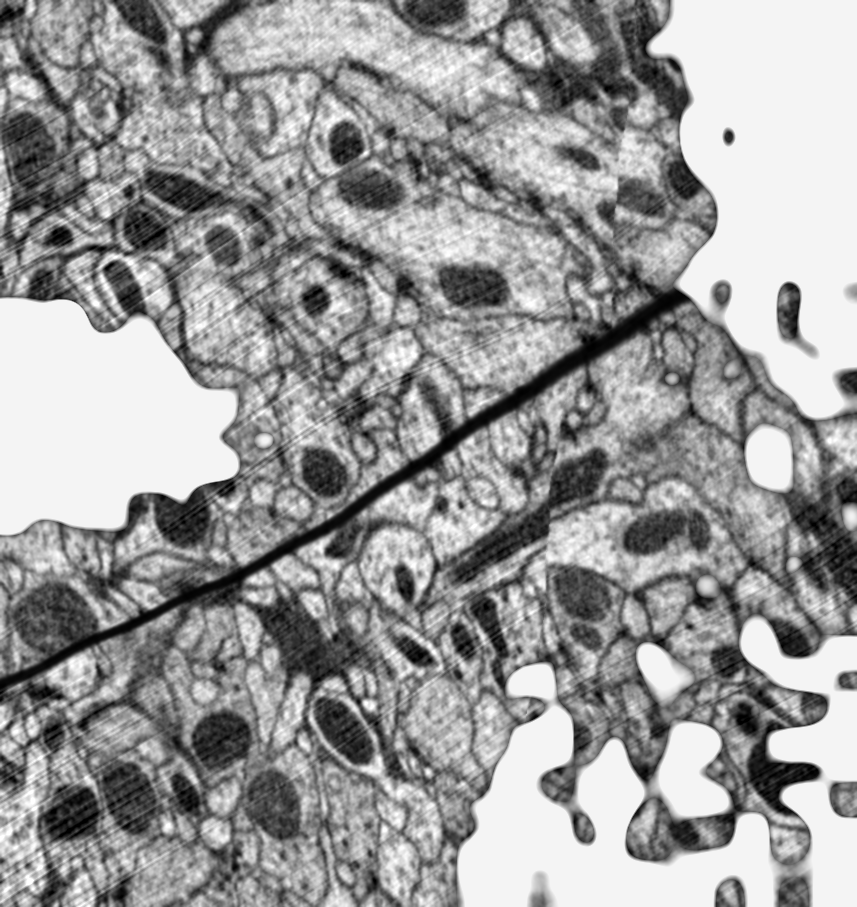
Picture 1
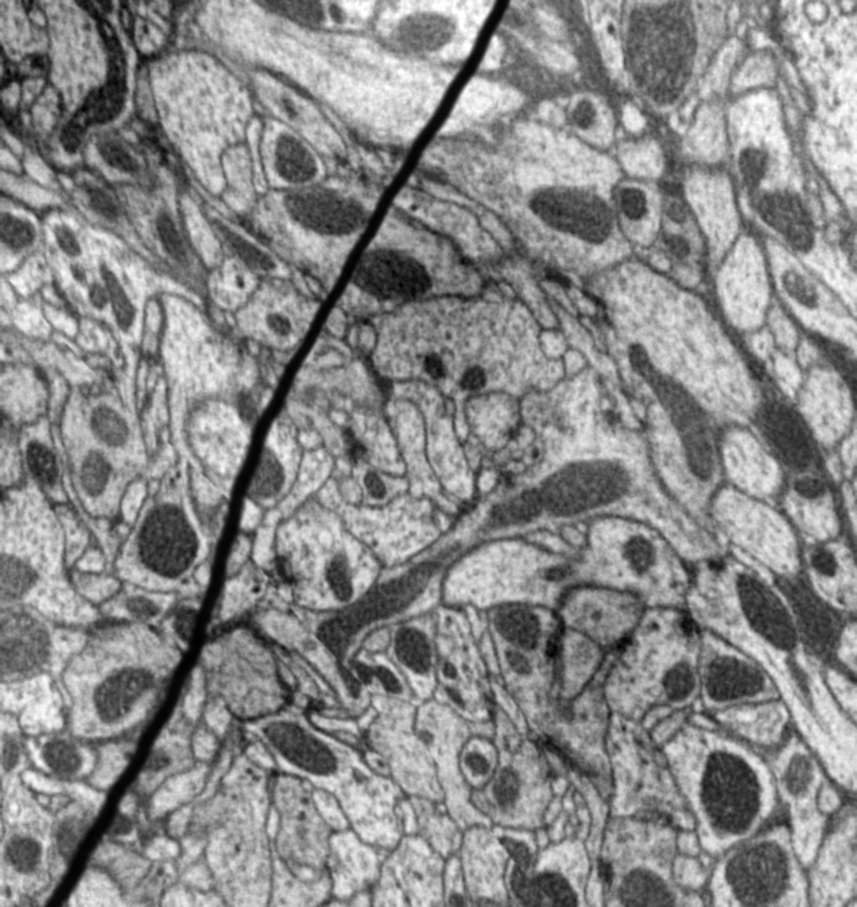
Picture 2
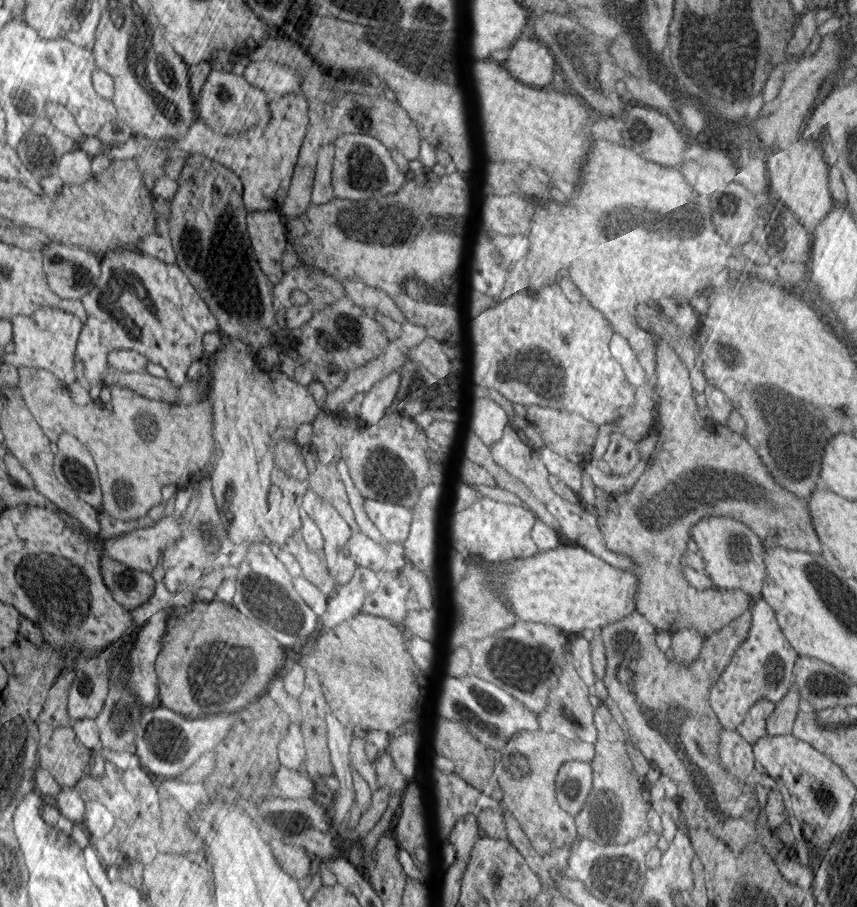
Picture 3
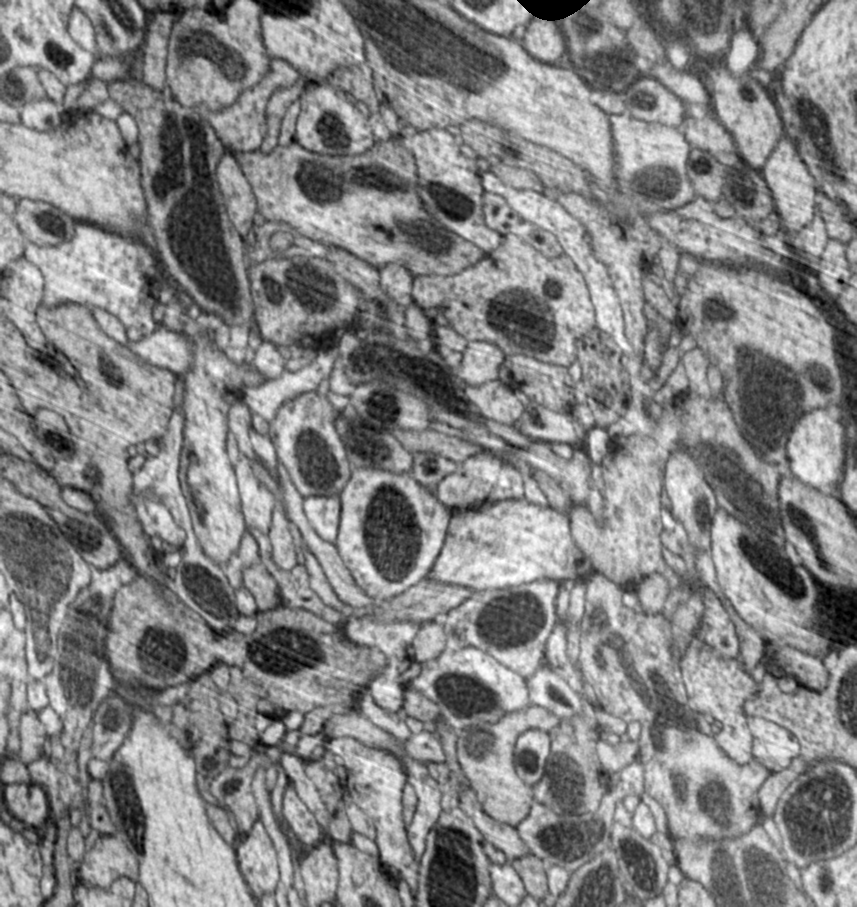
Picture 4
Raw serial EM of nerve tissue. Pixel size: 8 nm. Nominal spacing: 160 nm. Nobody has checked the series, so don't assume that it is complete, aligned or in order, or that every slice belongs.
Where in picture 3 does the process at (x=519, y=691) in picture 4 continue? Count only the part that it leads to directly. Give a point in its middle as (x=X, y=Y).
(x=493, y=716)

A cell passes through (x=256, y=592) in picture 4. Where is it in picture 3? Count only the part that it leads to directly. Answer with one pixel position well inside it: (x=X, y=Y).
(x=313, y=562)

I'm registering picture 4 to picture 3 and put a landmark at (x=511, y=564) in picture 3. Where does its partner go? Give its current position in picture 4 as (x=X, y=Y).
(x=494, y=522)

